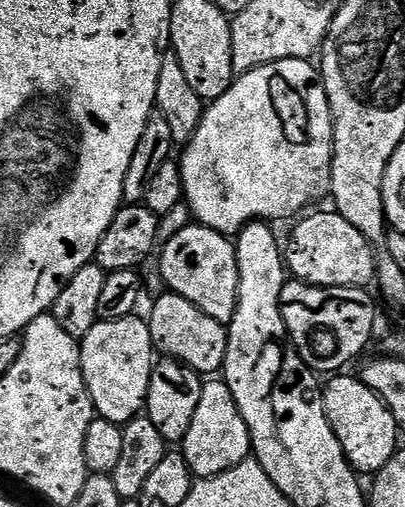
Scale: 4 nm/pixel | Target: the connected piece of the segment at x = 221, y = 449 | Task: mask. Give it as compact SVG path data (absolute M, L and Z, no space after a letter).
M222 380L204 382L202 400L198 400L194 420L190 420L190 428L182 443L182 453L197 479L218 476L242 464L252 454L252 441L246 420L242 420L242 412L238 412L238 404L234 404L234 396Z

